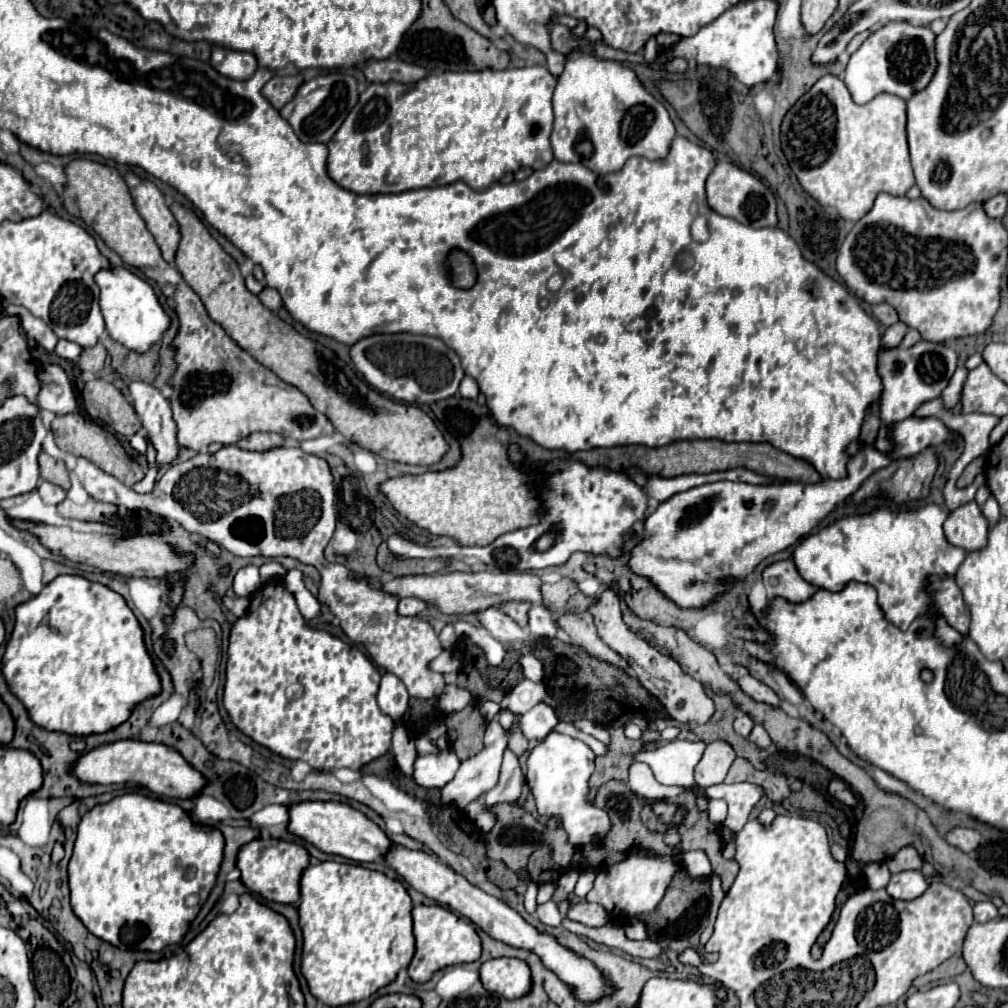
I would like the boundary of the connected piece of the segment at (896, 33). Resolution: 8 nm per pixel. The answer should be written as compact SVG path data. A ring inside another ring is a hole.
M889 22L873 30L873 34L849 58L845 68L845 84L853 100L857 104L865 104L881 92L889 92L903 100L909 100L915 92L923 90L937 66L933 40L935 34L927 26L913 26L909 22Z

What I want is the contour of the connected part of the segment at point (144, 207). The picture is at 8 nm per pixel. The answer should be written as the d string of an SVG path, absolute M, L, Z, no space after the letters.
M127 174L125 180L129 184L129 192L133 196L135 208L141 214L141 218L145 220L149 232L155 236L163 258L169 264L173 264L179 242L181 242L181 230L165 202L163 194L151 180L143 180L135 174Z

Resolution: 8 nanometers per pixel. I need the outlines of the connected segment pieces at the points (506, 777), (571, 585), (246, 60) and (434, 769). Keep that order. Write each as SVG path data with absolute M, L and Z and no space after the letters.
M507 750L505 758L503 758L499 782L493 790L489 790L483 796L483 806L489 808L489 806L499 804L499 802L513 802L515 804L521 798L523 784L525 784L525 778L523 778L523 772L519 768L519 760L511 750Z
M561 578L555 584L543 584L543 604L557 616L567 612L583 612L595 598L585 596L571 578Z
M211 44L211 66L233 80L247 80L257 70L257 60L249 52L237 52L223 46Z
M447 748L441 754L427 754L417 756L415 760L415 782L425 788L443 788L457 772L459 760L451 748Z

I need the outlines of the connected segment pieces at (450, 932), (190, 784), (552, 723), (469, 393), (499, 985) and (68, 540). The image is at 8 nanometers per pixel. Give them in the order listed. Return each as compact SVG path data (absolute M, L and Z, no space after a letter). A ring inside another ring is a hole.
M413 906L413 934L415 934L415 956L407 968L409 976L415 982L427 982L437 970L461 964L461 962L473 962L481 956L481 940L475 928L453 914L451 910L443 906Z
M117 740L81 754L71 764L71 776L79 778L85 784L135 782L159 796L169 798L193 798L205 784L203 776L197 770L193 770L179 752L169 750L163 744L147 744L139 740Z
M537 704L527 714L519 718L519 728L527 740L541 742L547 738L547 734L555 732L555 726L559 724L557 714L547 704Z
M465 376L463 382L461 382L461 386L459 386L459 394L461 394L463 398L477 398L477 396L479 396L479 386L477 386L477 382L475 382L471 376Z
M493 958L481 964L481 982L489 992L501 994L509 1000L521 998L531 990L531 972L523 960Z
M29 520L15 522L15 528L29 532L45 546L49 552L65 556L75 564L95 566L103 572L123 574L127 578L147 576L147 578L163 578L173 572L185 572L191 568L191 556L177 556L171 546L159 538L145 538L145 536L122 536L121 534L105 534L105 532L75 532L69 526L53 526L53 524L35 524Z

